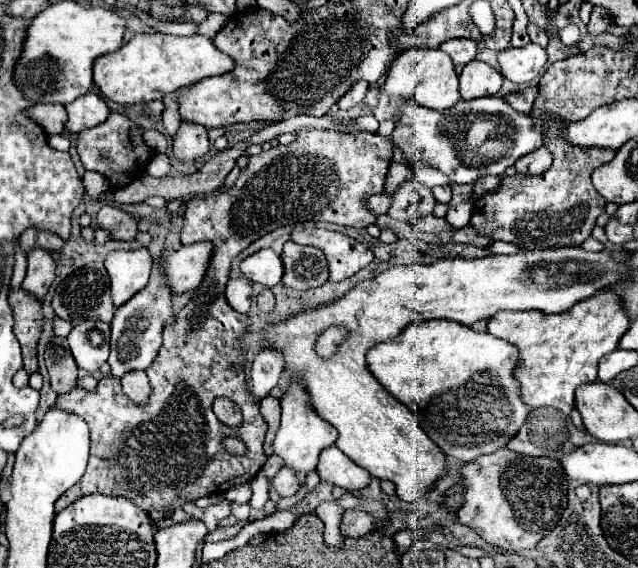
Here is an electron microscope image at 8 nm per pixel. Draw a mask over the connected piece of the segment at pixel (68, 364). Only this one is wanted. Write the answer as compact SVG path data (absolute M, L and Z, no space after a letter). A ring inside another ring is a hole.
M53 337L45 347L45 365L51 377L51 387L57 393L67 393L77 387L77 363L69 353L65 337Z

